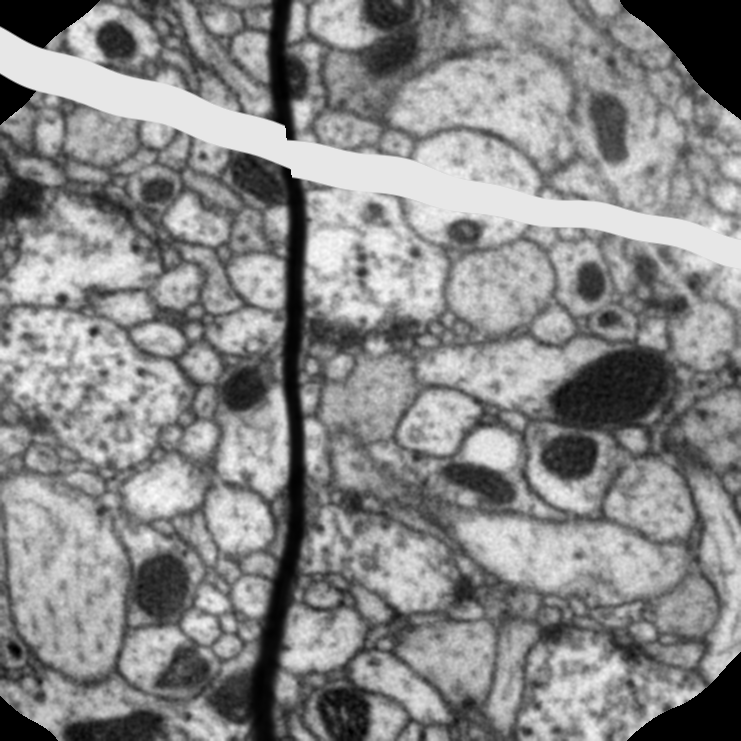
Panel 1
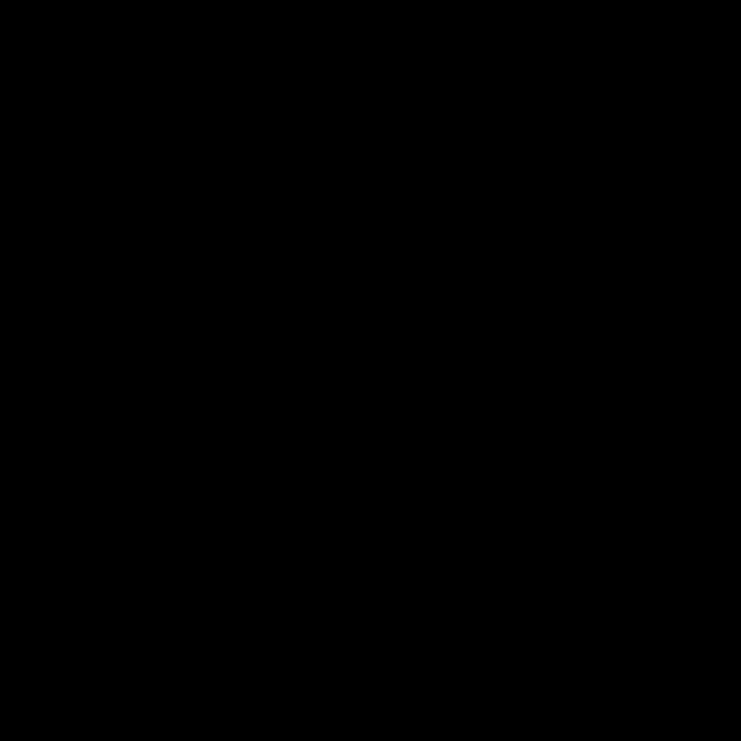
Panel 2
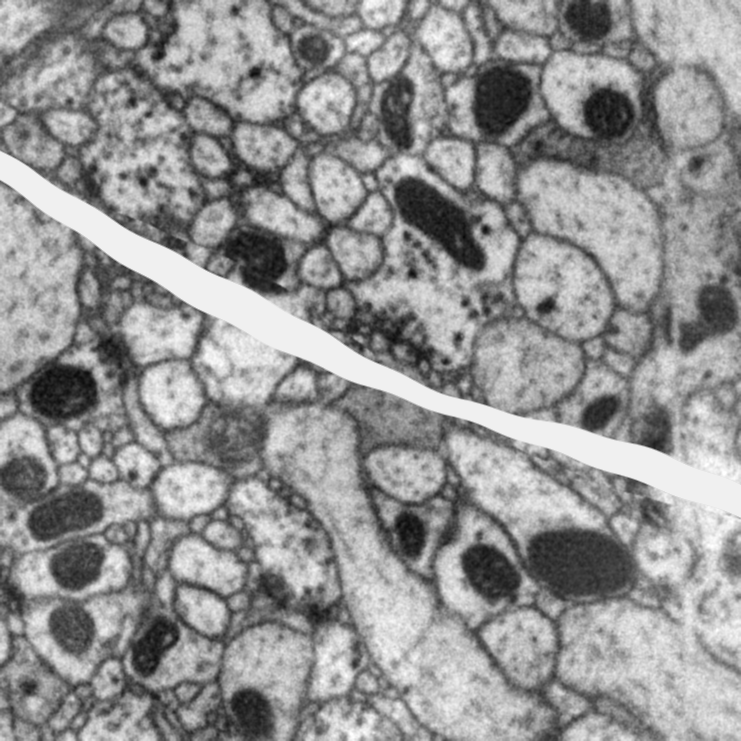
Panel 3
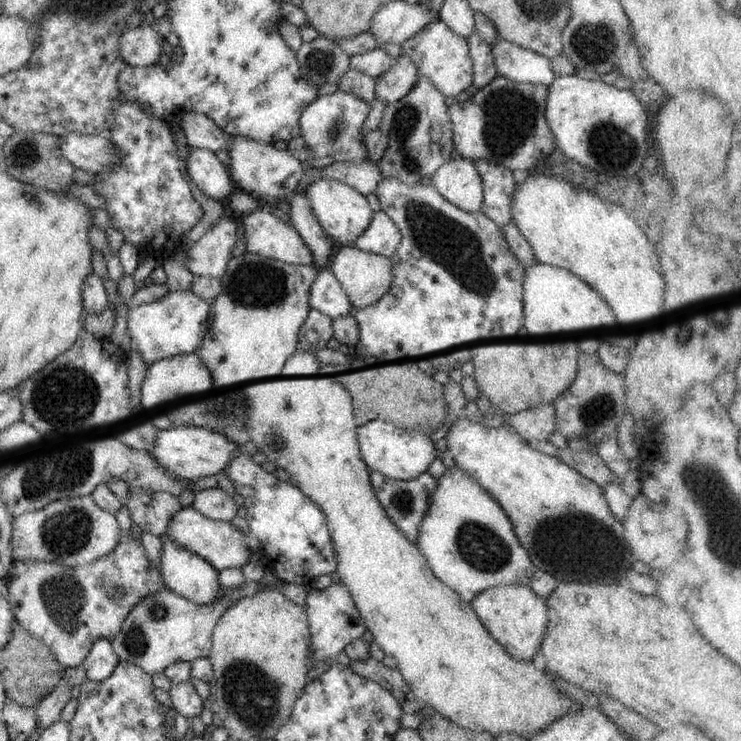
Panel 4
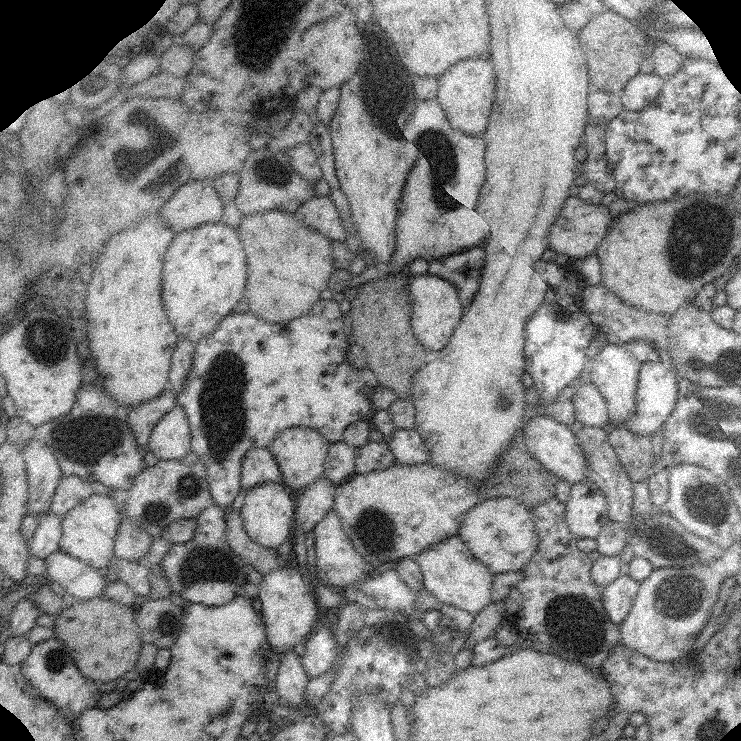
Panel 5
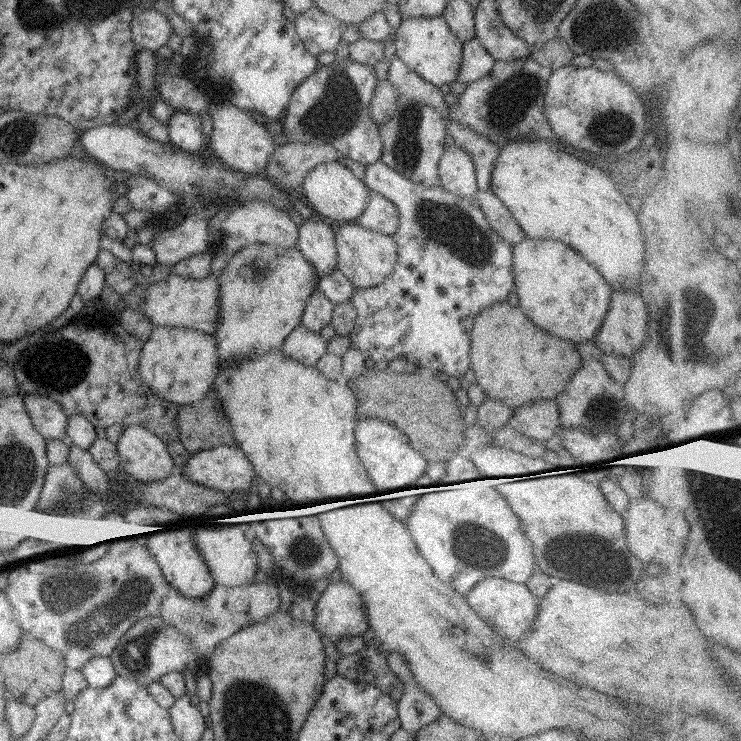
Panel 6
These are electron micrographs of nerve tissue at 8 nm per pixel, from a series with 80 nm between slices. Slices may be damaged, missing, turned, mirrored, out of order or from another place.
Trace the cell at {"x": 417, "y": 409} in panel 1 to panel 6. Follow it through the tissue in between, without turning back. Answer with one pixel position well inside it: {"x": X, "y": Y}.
{"x": 390, "y": 461}

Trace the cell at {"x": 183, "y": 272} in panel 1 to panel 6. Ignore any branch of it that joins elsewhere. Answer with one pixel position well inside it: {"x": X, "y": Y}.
{"x": 235, "y": 138}

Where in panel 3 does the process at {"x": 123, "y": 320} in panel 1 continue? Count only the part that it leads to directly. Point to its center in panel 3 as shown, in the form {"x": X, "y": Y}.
{"x": 205, "y": 118}

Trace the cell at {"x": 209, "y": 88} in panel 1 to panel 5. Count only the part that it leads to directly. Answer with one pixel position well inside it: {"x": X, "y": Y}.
{"x": 131, "y": 542}

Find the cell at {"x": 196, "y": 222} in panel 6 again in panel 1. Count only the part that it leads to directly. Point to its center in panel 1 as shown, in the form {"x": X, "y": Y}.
{"x": 202, "y": 363}

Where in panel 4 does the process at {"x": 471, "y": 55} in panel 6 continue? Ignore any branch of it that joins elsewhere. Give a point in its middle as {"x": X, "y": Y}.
{"x": 485, "y": 71}

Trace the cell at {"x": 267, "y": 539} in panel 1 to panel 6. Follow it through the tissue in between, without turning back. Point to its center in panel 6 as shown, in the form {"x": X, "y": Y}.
{"x": 181, "y": 365}

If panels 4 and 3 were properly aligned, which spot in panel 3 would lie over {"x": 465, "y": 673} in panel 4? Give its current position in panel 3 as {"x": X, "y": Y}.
{"x": 470, "y": 697}

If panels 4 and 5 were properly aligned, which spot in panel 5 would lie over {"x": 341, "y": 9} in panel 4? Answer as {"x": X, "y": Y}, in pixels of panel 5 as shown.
{"x": 112, "y": 636}

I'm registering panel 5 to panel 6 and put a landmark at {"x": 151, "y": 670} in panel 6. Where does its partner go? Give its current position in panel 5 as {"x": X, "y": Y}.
{"x": 731, "y": 345}

